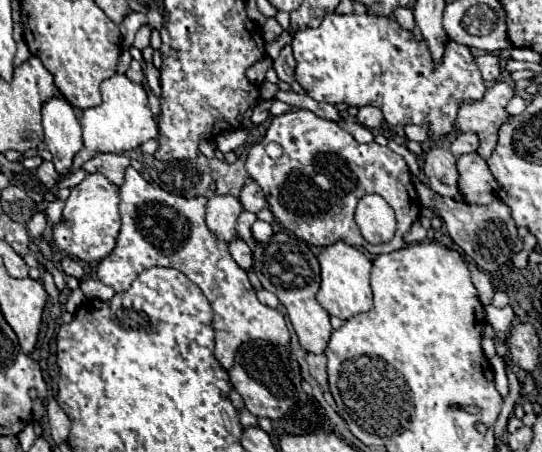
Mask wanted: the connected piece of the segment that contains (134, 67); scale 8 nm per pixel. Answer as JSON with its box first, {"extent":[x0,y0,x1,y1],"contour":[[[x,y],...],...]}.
{"extent":[126,61,144,83],"contour":[[[132,61],[128,71],[126,71],[126,77],[134,83],[144,83],[144,73],[142,73],[142,63],[140,61]]]}

